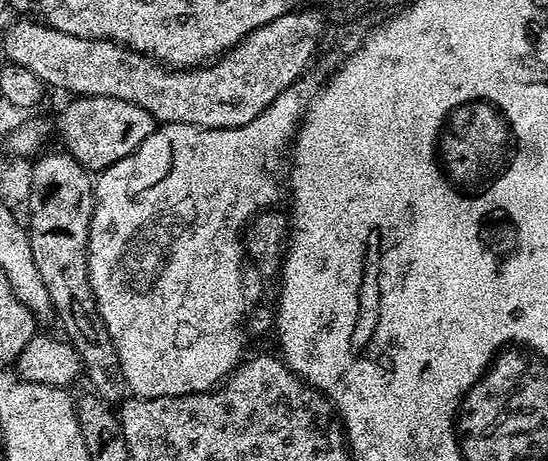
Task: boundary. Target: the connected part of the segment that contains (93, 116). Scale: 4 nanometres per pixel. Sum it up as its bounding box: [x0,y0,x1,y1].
[57,95,155,171]

